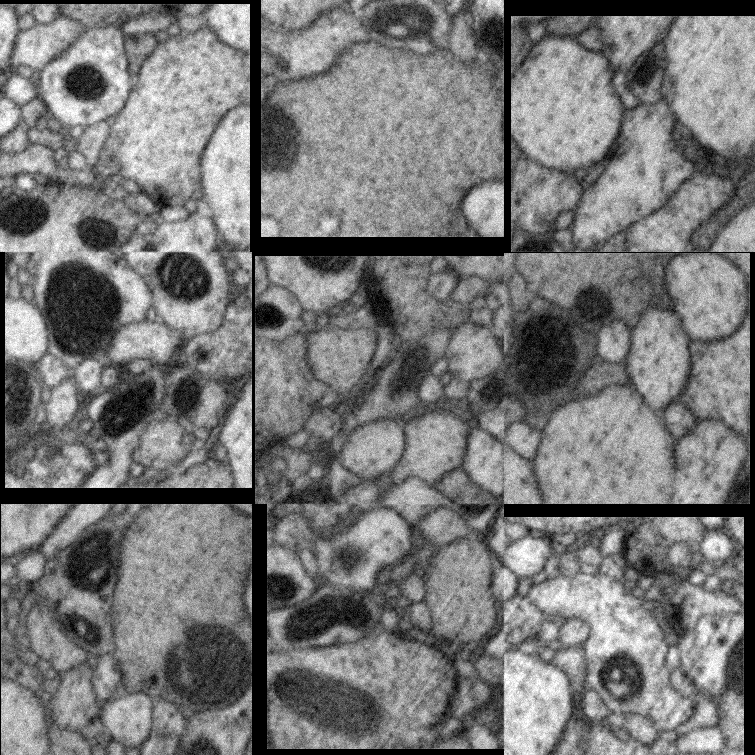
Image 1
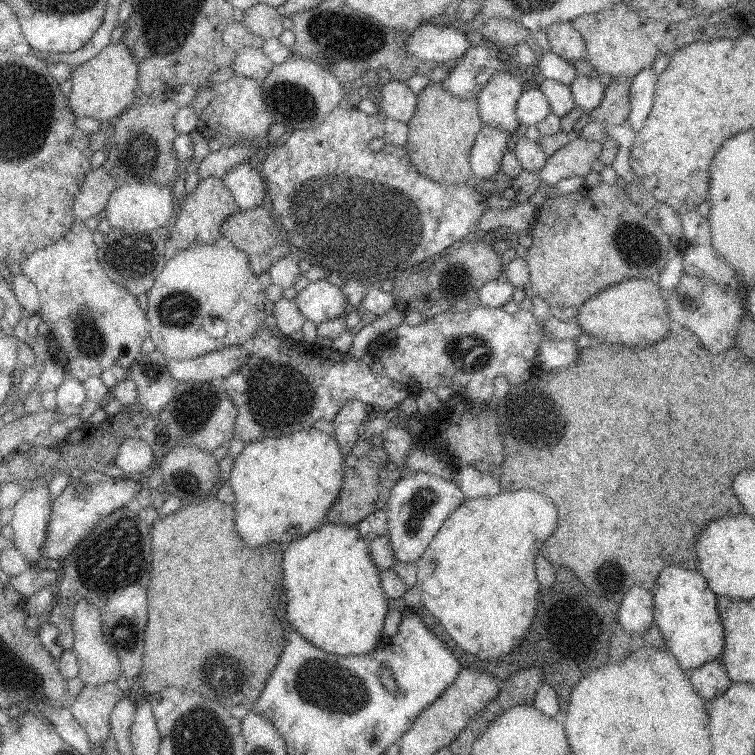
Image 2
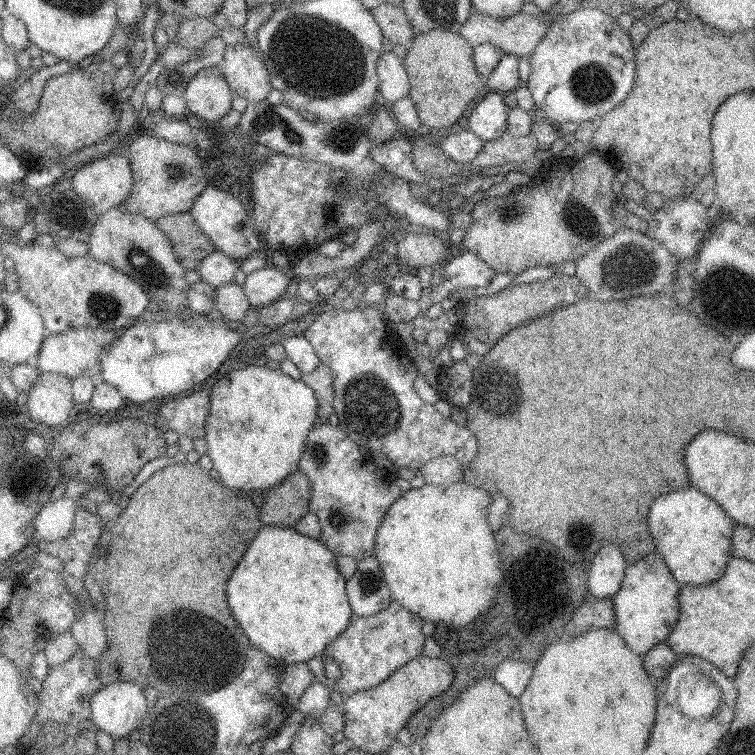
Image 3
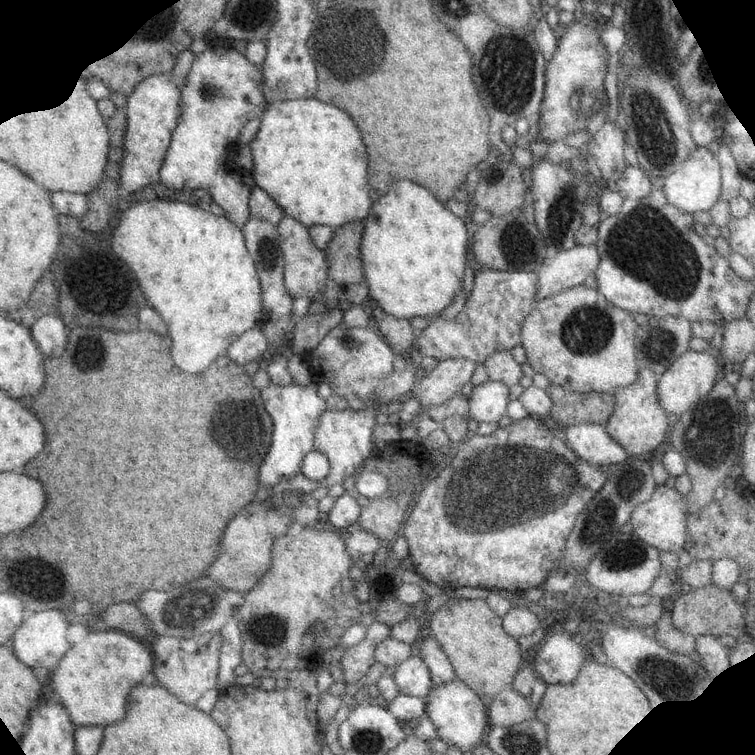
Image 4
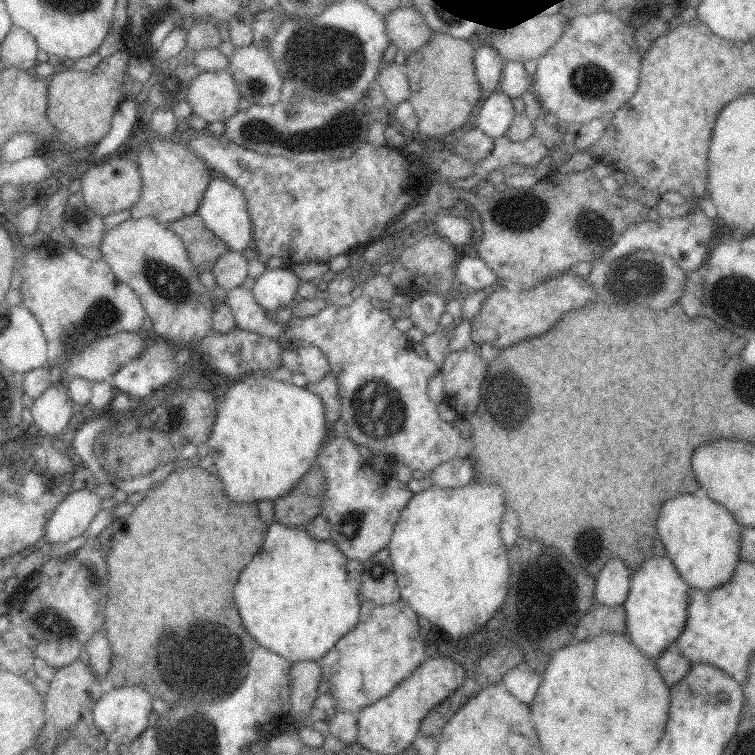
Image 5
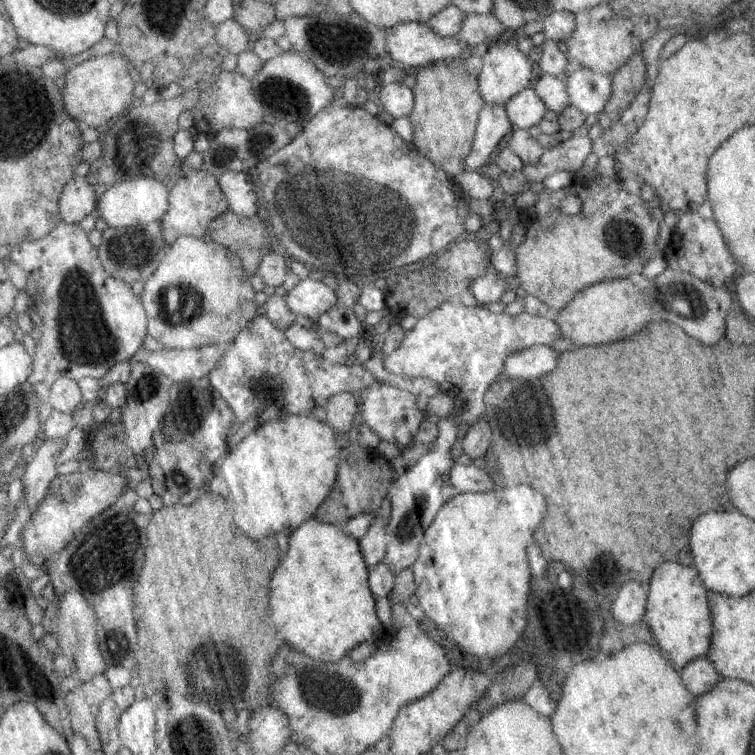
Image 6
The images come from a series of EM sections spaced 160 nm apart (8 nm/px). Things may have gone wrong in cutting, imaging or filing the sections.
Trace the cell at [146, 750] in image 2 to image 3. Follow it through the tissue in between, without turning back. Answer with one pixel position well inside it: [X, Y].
[119, 709]

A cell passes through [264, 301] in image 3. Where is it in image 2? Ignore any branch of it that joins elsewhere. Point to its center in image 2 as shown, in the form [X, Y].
[320, 301]

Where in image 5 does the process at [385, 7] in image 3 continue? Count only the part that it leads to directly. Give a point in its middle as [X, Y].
[406, 27]

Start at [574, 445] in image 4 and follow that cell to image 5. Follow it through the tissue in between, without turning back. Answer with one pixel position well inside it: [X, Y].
[224, 210]

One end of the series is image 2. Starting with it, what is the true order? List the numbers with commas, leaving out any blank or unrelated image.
2, 6, 4, 1, 5, 3

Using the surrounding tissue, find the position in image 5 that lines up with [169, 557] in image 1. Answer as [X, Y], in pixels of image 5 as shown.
[168, 557]

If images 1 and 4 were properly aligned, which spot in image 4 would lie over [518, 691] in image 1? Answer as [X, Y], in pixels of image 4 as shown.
[432, 281]

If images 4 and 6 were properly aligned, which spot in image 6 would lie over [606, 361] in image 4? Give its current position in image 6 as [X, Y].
[180, 262]

